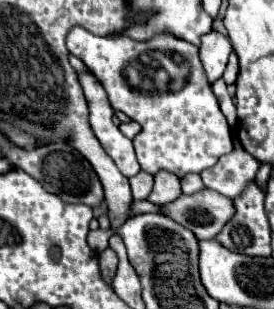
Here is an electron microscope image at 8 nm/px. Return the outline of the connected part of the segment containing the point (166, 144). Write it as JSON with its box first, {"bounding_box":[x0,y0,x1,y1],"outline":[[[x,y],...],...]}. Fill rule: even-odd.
{"bounding_box":[67,27,233,179],"outline":[[[73,27],[67,35],[67,47],[69,53],[79,57],[105,87],[113,109],[123,111],[129,119],[141,125],[133,145],[143,171],[151,175],[169,171],[183,179],[187,173],[201,173],[203,169],[213,167],[219,157],[233,151],[229,123],[211,91],[211,83],[205,75],[199,49],[195,45],[175,39],[173,35],[159,35],[159,39],[153,39],[151,43],[135,43],[133,39],[125,39],[125,35],[107,39],[95,37],[81,27]],[[143,53],[163,53],[173,59],[167,87],[159,85],[153,87],[153,91],[145,91],[127,81],[127,67]]]}

